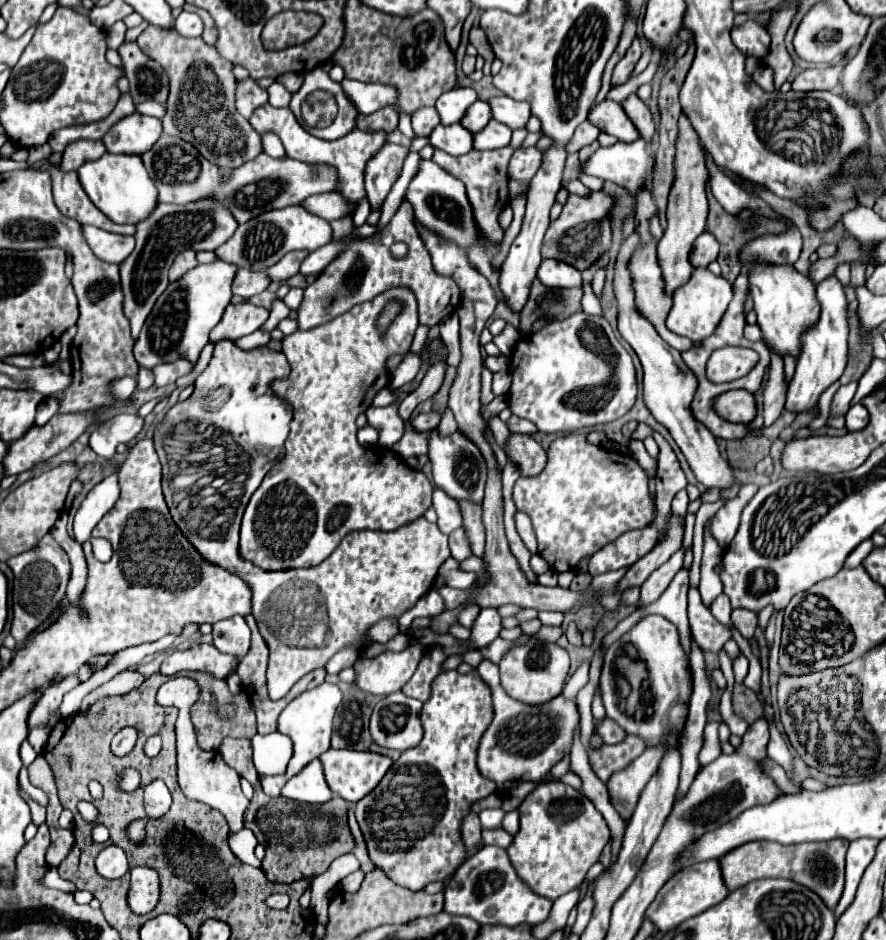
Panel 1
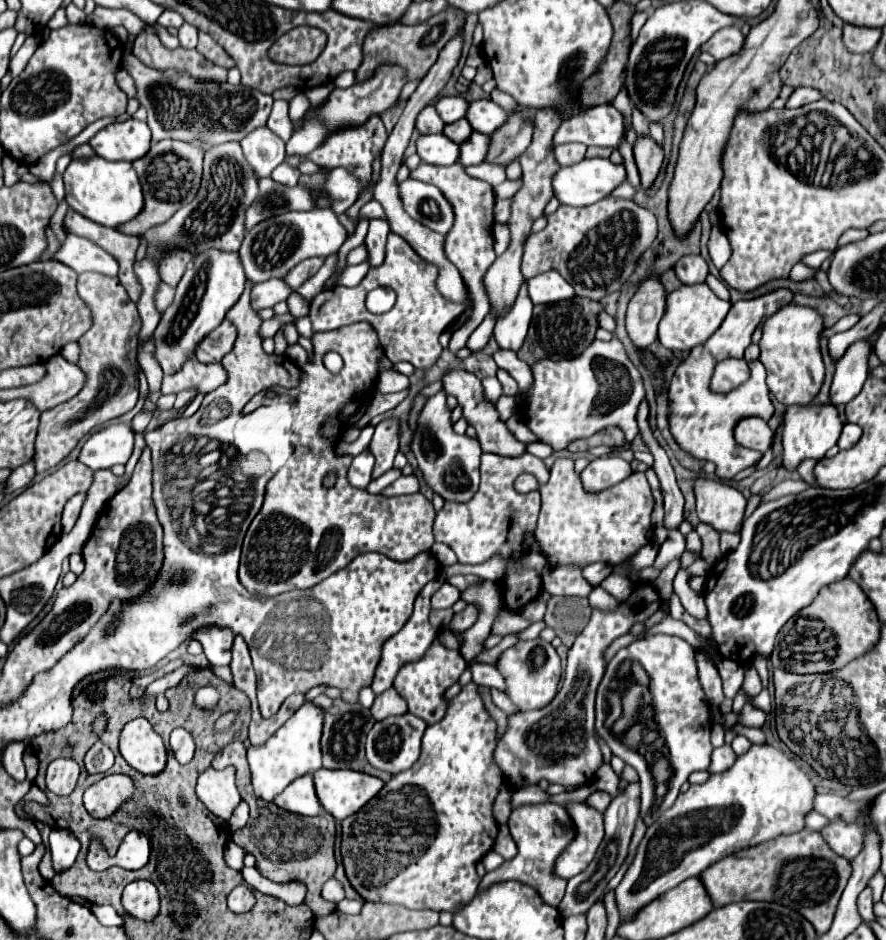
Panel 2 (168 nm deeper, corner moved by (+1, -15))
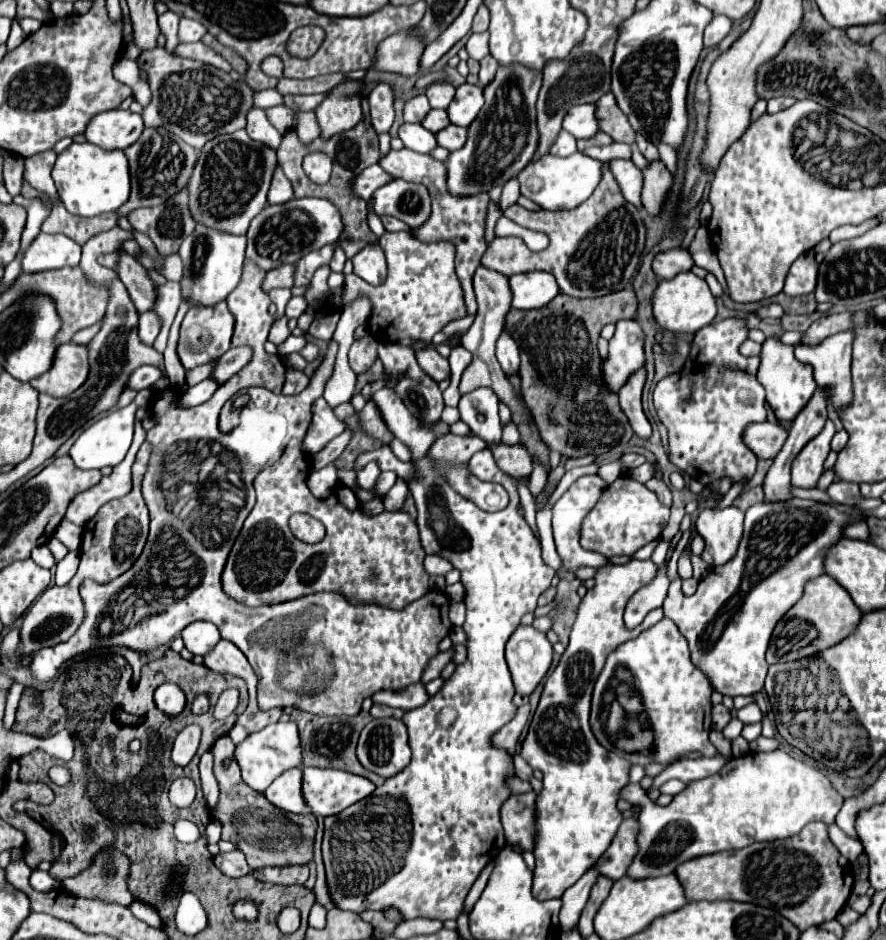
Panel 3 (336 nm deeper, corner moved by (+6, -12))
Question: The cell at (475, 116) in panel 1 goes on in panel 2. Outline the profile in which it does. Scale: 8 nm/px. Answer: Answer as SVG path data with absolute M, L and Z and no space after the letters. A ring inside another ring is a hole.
M461 118L459 122L445 126L445 132L443 132L443 134L449 136L453 142L463 144L463 142L471 136L471 132L473 132L473 128L469 126L469 120L467 120L467 118Z

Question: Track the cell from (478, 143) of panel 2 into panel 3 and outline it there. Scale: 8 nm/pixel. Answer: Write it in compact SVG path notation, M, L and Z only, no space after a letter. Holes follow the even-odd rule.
M450 125L450 127L444 127L436 133L436 141L440 147L448 149L448 151L456 151L464 145L466 141L466 129L464 127L456 127L456 125Z

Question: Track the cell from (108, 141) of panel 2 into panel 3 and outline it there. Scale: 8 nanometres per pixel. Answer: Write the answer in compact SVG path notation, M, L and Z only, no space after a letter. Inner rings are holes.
M112 109L98 113L86 127L84 135L90 143L112 151L126 149L138 141L144 129L144 121L140 115L124 109Z

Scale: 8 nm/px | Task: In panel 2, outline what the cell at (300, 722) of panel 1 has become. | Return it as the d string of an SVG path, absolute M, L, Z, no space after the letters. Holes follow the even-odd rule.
M305 702L263 746L251 746L247 750L249 768L251 768L251 784L255 794L265 800L273 802L293 780L305 774L317 772L323 764L321 752L321 732L323 732L325 710L315 706L313 702Z

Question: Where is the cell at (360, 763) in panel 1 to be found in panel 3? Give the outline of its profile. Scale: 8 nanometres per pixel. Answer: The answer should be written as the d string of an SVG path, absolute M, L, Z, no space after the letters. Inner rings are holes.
M304 767L302 795L314 815L336 815L374 791L374 783L348 771Z

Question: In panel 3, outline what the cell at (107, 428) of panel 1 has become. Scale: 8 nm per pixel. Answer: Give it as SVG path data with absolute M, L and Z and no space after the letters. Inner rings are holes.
M150 389L146 393L138 393L138 397L124 409L112 411L106 417L98 419L94 425L90 425L72 445L70 457L78 469L102 469L102 467L116 467L128 453L134 437L134 413L140 405L146 405L150 399Z

